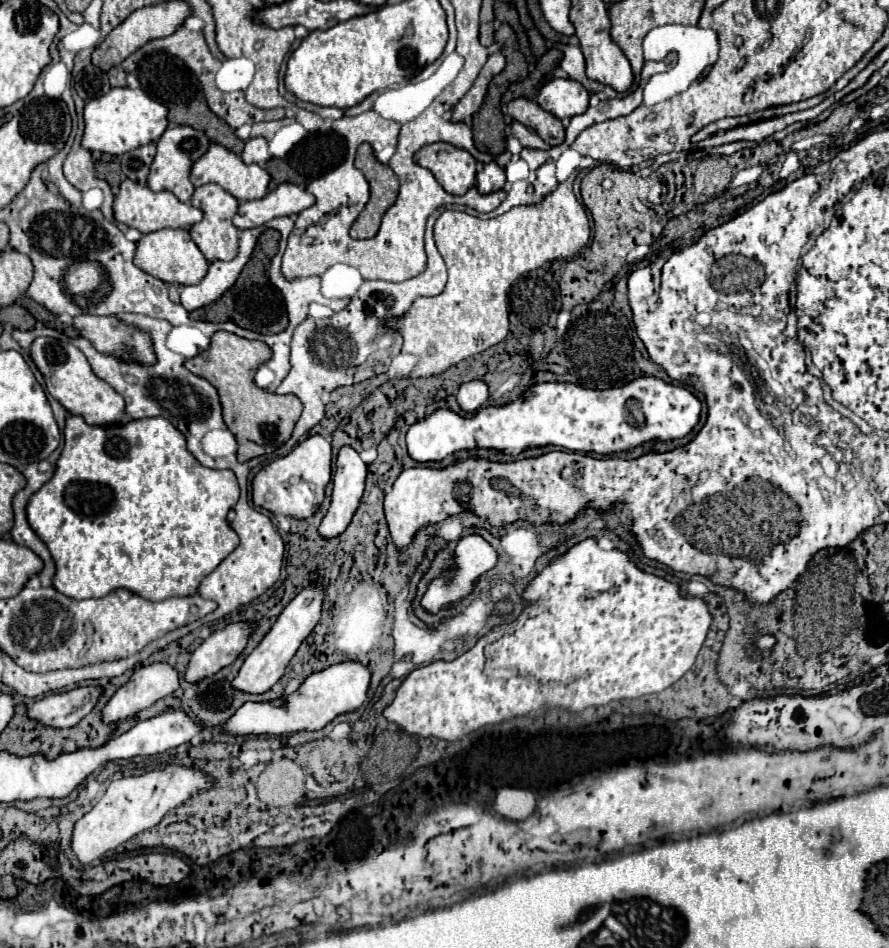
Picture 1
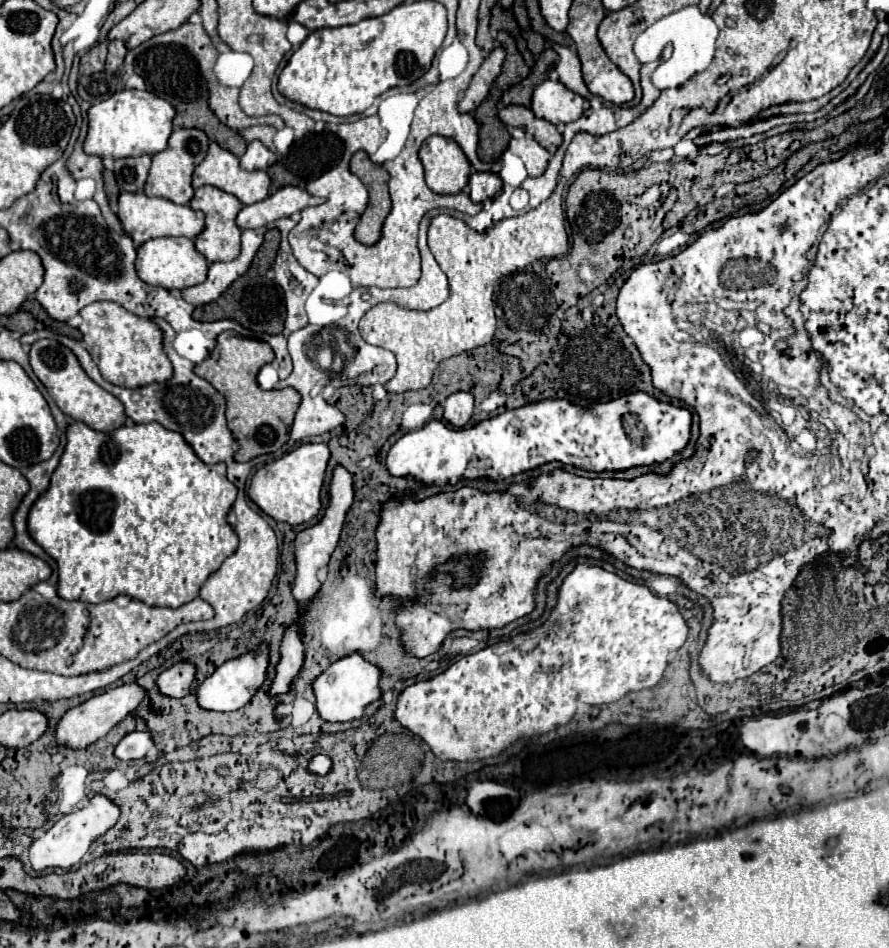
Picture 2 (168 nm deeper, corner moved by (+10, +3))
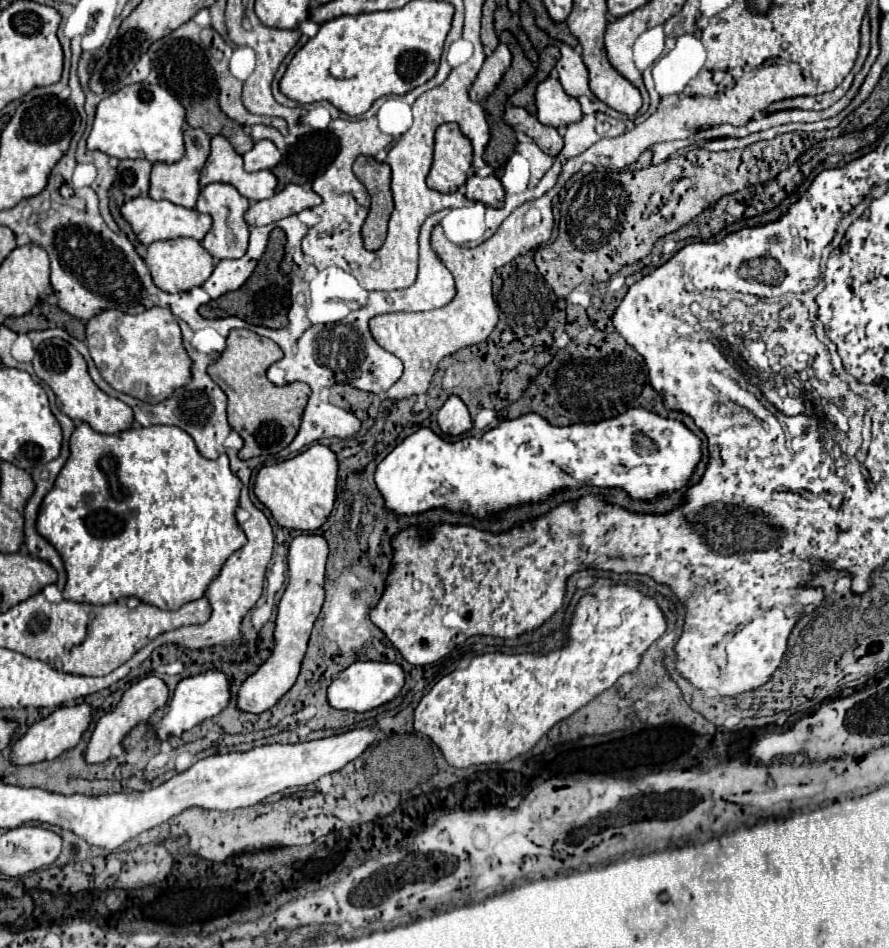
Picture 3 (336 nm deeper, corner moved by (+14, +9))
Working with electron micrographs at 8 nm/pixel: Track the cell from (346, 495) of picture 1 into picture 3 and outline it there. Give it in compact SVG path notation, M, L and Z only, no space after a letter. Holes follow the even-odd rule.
M298 535L290 543L288 553L288 585L278 603L276 629L274 629L274 649L262 667L250 675L238 691L238 707L250 713L262 713L276 705L276 701L296 683L300 663L306 655L308 637L314 619L320 613L324 601L324 565L328 557L328 541L322 535Z

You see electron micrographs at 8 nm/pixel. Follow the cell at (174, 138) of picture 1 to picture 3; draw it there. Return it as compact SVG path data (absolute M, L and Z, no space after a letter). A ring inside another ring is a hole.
M184 127L184 143L186 143L186 155L178 163L154 163L152 165L152 175L150 175L150 197L160 201L168 199L176 205L182 207L194 207L198 193L200 193L200 169L204 167L208 155L210 155L210 135L204 133L202 129L194 127Z

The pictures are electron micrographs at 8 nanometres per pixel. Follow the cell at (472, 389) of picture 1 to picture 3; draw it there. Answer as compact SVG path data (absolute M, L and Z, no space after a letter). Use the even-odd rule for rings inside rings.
M450 395L438 411L438 425L448 435L460 435L472 427L472 417L464 401L456 395Z

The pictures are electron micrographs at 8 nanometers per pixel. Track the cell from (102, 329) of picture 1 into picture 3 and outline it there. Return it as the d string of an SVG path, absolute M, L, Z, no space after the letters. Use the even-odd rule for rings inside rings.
M152 307L138 315L126 315L118 309L102 309L86 323L86 345L90 357L94 359L100 375L116 389L126 395L132 395L146 403L158 403L172 395L174 389L186 385L190 381L190 359L186 349L182 347L180 327L174 321L172 313L162 307Z

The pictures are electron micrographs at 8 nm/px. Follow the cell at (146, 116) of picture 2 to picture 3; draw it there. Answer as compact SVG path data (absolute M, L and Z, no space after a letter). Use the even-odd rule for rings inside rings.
M150 83L126 85L96 107L92 131L88 135L88 149L102 151L116 159L148 159L150 163L174 163L184 155L182 125L184 107L164 87Z

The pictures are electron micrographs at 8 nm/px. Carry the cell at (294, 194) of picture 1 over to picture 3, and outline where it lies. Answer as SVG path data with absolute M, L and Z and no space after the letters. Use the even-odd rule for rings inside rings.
M286 185L282 191L276 191L270 199L252 203L244 219L248 225L268 225L318 203L322 203L322 199L310 187L306 189L302 185Z

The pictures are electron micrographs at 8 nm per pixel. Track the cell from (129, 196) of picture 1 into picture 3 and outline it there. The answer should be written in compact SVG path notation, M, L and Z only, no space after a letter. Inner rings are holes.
M134 197L126 199L120 207L122 217L132 225L132 231L136 233L138 241L144 245L150 245L154 241L164 239L176 239L176 237L192 237L202 241L208 229L212 227L212 217L204 213L196 213L194 209L186 209L182 205L174 205L170 201L154 201L150 197Z

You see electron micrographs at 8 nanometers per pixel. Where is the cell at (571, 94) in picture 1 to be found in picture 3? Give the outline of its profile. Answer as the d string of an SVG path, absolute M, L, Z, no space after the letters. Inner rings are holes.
M548 77L542 81L536 89L536 109L538 109L538 119L544 125L560 127L560 125L570 125L582 119L580 103L578 99L570 97L564 93L562 85L558 79Z

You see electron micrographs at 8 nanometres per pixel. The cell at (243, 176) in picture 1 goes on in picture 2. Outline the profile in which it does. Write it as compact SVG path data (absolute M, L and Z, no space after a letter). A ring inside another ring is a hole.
M212 143L206 159L194 171L194 187L212 185L226 193L236 195L244 205L264 201L270 189L270 177L266 171L246 171L240 167L240 159L230 151Z

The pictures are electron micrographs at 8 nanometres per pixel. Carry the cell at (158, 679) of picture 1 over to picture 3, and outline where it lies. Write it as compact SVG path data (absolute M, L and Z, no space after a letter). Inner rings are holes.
M78 703L78 705L70 705L70 707L58 707L54 713L50 713L44 719L40 719L38 723L34 723L28 729L28 733L14 743L12 761L16 765L28 765L28 763L54 759L54 757L62 755L64 751L74 749L82 741L84 733L88 731L94 713L96 713L96 707L88 705L88 703Z

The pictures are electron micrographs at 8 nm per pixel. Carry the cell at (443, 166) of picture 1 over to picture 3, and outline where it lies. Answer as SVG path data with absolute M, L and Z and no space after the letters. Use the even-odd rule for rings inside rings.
M444 123L434 135L434 161L428 173L428 187L440 193L458 191L472 167L472 145L456 123Z

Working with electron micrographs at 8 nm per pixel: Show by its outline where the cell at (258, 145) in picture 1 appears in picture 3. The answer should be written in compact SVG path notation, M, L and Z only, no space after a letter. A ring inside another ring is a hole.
M262 139L254 143L254 147L242 157L244 157L246 171L260 171L260 169L272 169L280 161L282 153L276 149L274 143L270 143L268 139Z

